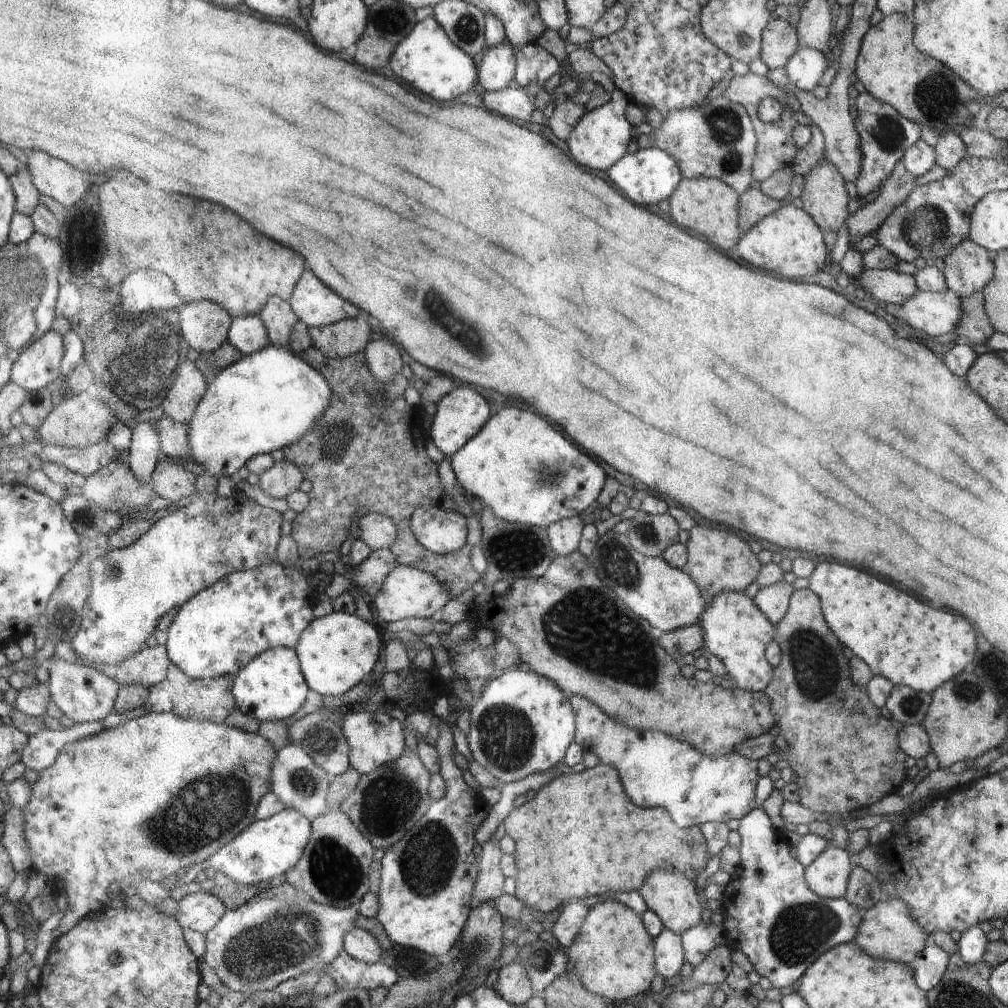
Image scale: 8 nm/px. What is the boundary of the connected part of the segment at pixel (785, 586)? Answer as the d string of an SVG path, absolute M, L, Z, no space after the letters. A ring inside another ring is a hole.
M782 580L773 586L760 589L753 602L776 628L789 611L789 602L793 592L792 584Z

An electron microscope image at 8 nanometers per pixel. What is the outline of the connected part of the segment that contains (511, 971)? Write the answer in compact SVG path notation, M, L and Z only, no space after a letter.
M513 962L504 966L499 970L498 982L495 983L493 988L498 992L502 999L505 999L508 1003L512 1003L518 1006L525 1006L534 996L533 991L531 990L530 982L520 966L519 963Z

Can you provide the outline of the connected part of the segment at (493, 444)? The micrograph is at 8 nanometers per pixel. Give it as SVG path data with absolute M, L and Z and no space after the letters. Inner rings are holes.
M502 408L489 420L490 426L486 426L486 430L466 446L466 450L460 450L460 454L454 454L450 460L458 487L470 499L477 497L482 500L498 519L544 529L554 522L582 516L590 504L596 504L596 498L600 497L602 486L605 486L604 470L562 432L552 428L548 420L522 408Z

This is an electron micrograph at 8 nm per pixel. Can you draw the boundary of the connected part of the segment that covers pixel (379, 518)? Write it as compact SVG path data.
M368 513L359 518L360 539L372 550L393 549L397 531L393 521L383 513Z

